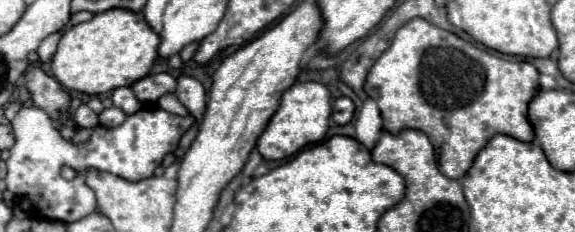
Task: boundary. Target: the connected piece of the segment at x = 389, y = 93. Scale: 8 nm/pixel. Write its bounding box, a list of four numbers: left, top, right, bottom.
[364,18,538,178]

